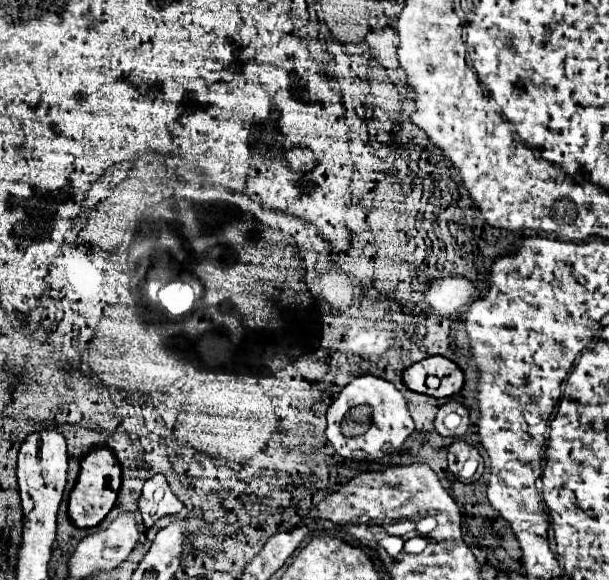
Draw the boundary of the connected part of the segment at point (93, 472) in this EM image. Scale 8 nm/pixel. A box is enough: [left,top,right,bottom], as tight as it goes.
[67,447,121,529]

